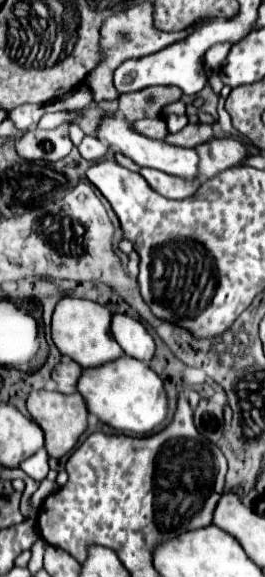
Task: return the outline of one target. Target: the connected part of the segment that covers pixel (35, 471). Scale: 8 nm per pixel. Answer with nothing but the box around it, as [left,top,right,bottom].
[19,447,49,481]

